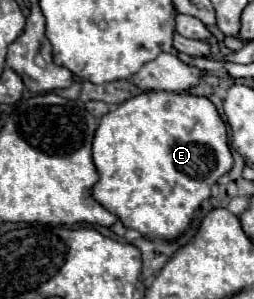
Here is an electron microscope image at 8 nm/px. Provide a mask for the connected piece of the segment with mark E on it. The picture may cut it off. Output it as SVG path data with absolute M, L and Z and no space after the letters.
M147 91L141 95L135 95L127 101L123 101L115 113L109 111L107 115L103 115L97 131L95 131L95 139L93 139L93 163L99 171L99 181L93 187L93 197L113 215L117 215L121 219L121 223L127 229L137 229L139 233L143 233L145 237L153 239L175 239L179 233L183 233L191 221L191 215L199 209L199 205L211 197L211 187L217 183L217 179L225 173L229 173L229 169L233 167L233 157L229 151L229 143L227 143L227 129L225 123L219 117L217 107L207 99L207 97L197 97L191 93L171 93L171 91Z

